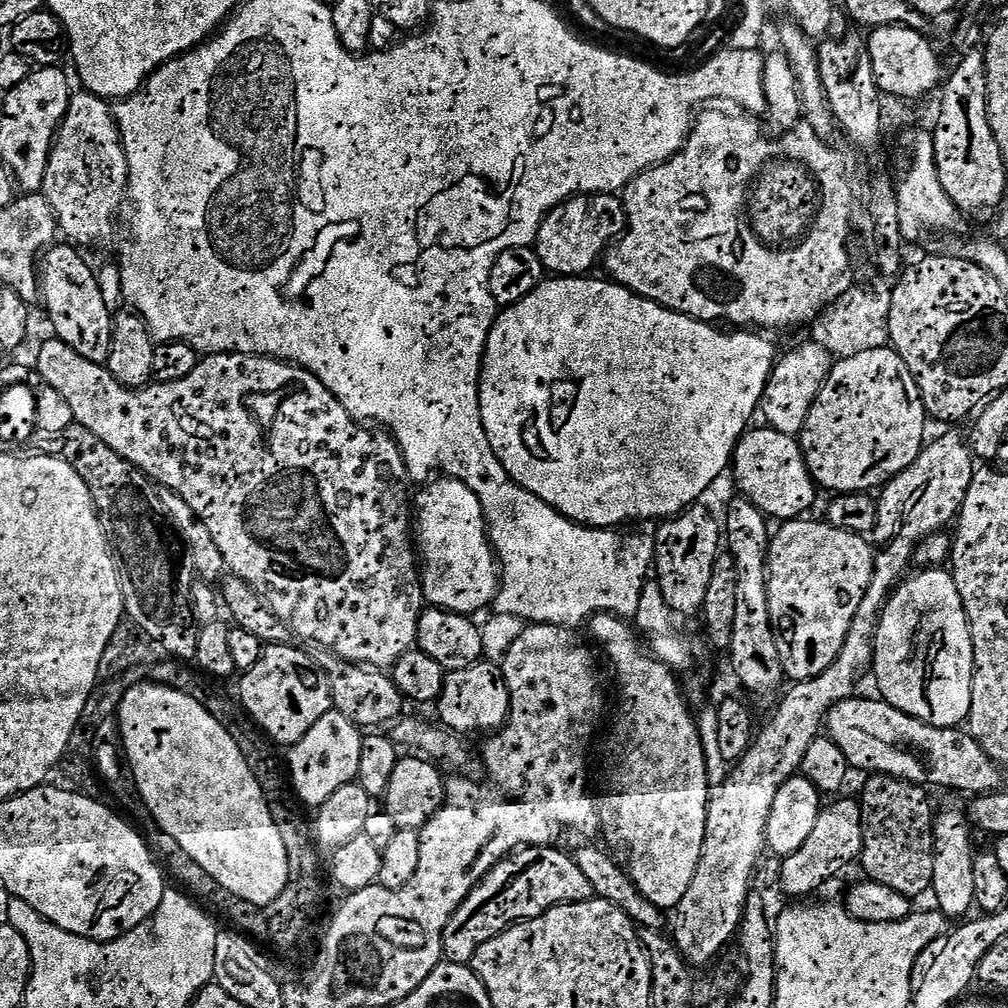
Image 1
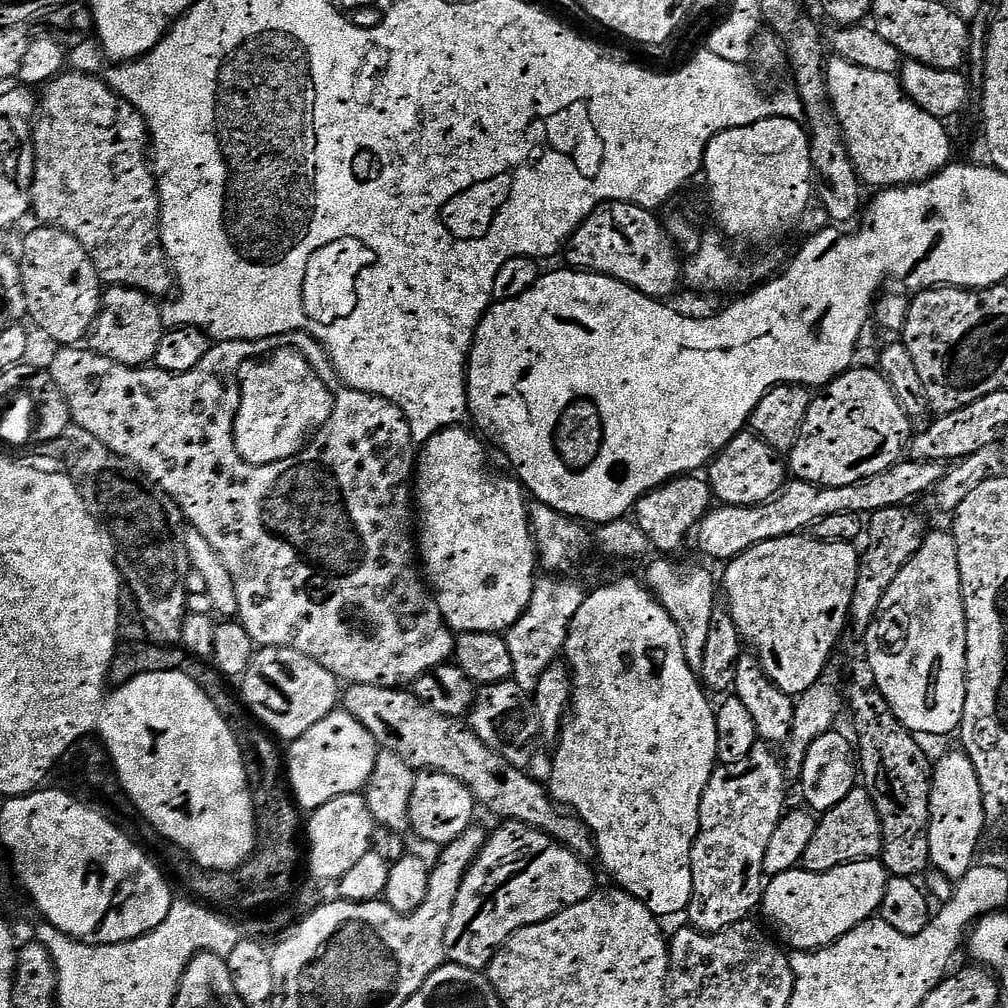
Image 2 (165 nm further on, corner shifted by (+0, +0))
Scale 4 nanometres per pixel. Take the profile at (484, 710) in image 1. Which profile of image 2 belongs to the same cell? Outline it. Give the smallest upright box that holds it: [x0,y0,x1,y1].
[466,679,542,769]

